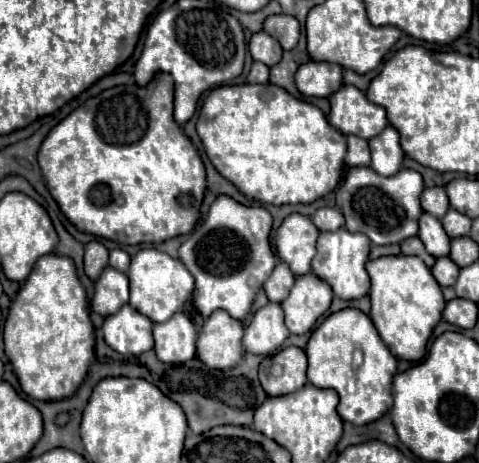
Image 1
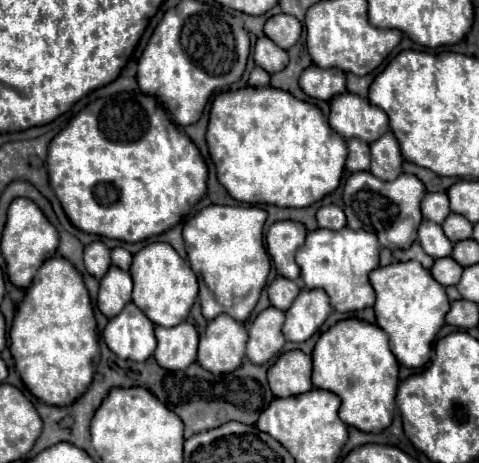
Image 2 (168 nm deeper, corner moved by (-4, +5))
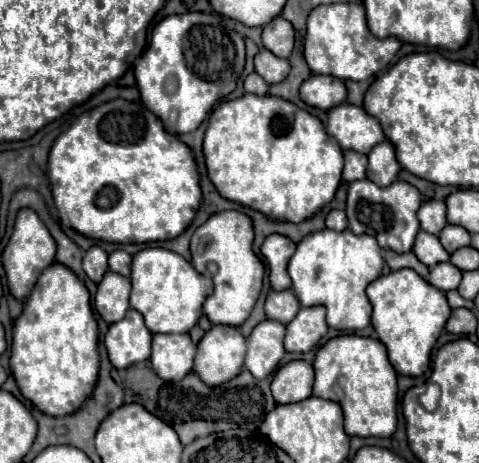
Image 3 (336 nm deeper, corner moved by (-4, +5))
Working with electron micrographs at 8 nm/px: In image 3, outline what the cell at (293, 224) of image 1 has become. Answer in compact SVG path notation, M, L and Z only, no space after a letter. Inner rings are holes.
M270 234L262 244L262 256L268 262L270 270L270 284L274 290L284 290L292 286L292 278L288 276L288 260L292 258L292 252L296 250L296 244L290 236L284 234Z

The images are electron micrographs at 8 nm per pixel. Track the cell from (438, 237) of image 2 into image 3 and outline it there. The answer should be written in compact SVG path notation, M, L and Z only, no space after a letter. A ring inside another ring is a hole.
M424 230L418 232L412 252L416 252L418 260L424 262L424 264L430 266L430 268L436 266L438 262L450 260L450 254L448 254L448 250L440 244L440 238L434 236L434 234L430 234L430 232L424 232Z

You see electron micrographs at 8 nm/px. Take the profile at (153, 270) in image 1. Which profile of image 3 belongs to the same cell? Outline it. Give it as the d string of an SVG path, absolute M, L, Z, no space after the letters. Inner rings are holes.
M144 248L131 263L130 307L144 316L144 324L150 332L188 332L202 316L202 302L208 292L212 292L212 282L208 276L200 276L190 262L180 254L166 248Z

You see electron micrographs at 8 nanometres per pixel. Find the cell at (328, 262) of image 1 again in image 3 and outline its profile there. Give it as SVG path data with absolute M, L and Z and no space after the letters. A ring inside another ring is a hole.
M324 228L298 242L288 264L288 272L292 276L292 290L302 306L326 306L326 322L330 328L362 330L370 324L372 314L372 304L364 288L382 274L382 266L382 252L374 236L356 236L348 228L342 232Z

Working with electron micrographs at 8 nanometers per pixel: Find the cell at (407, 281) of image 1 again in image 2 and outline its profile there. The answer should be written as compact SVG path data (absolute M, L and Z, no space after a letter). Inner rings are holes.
M396 262L370 272L370 284L376 292L376 324L388 334L390 350L406 368L424 368L430 362L432 342L444 324L450 300L444 286L436 284L432 274L418 262Z

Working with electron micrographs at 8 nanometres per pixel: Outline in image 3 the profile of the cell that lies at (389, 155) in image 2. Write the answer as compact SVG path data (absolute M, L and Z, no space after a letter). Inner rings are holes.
M390 140L376 144L368 154L368 172L366 176L380 186L388 186L398 178L400 164L396 160L396 148Z

